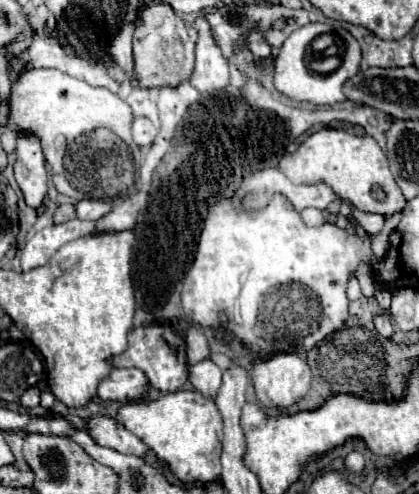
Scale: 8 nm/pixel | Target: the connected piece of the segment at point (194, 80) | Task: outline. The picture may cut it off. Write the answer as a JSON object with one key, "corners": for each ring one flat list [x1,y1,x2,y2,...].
{"corners":[[206,17,196,19,196,65,190,83,198,91,218,91,228,85,228,61]]}

